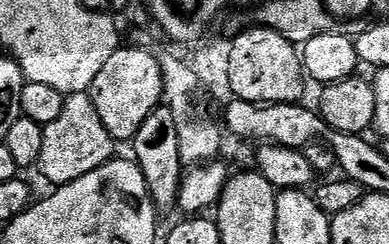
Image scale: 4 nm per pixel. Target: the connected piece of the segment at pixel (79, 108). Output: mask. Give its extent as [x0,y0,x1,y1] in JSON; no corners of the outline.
[38,93,117,184]

